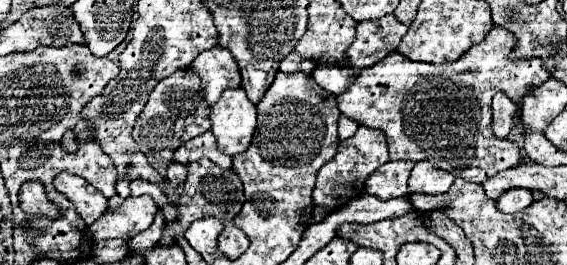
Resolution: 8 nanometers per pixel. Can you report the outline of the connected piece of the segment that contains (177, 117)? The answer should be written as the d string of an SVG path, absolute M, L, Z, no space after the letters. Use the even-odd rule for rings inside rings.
M184 67L184 69L178 69L176 73L172 73L170 77L162 79L152 89L144 111L136 119L132 135L144 155L170 161L172 153L180 145L184 145L186 141L190 141L198 133L204 133L204 129L210 131L210 127L212 127L210 107L204 99L200 77L190 67Z

